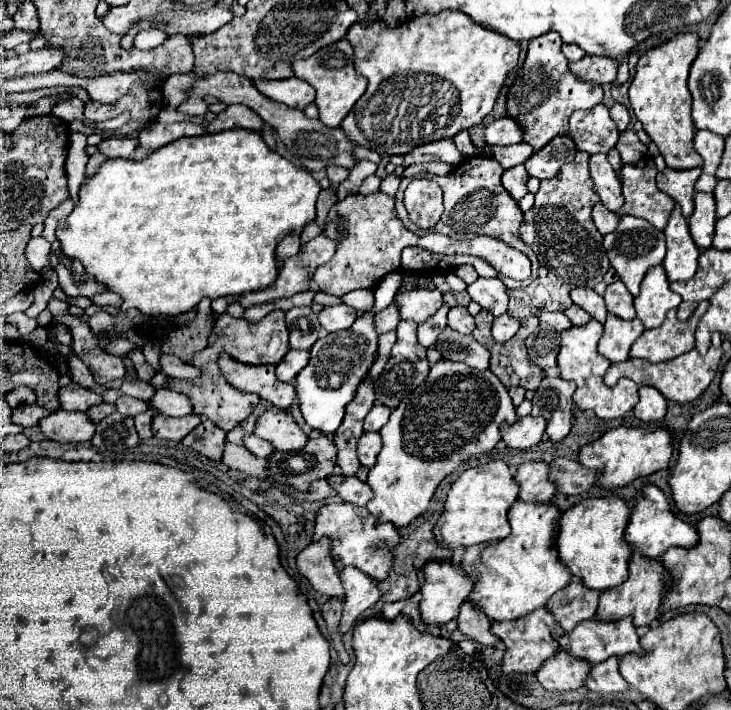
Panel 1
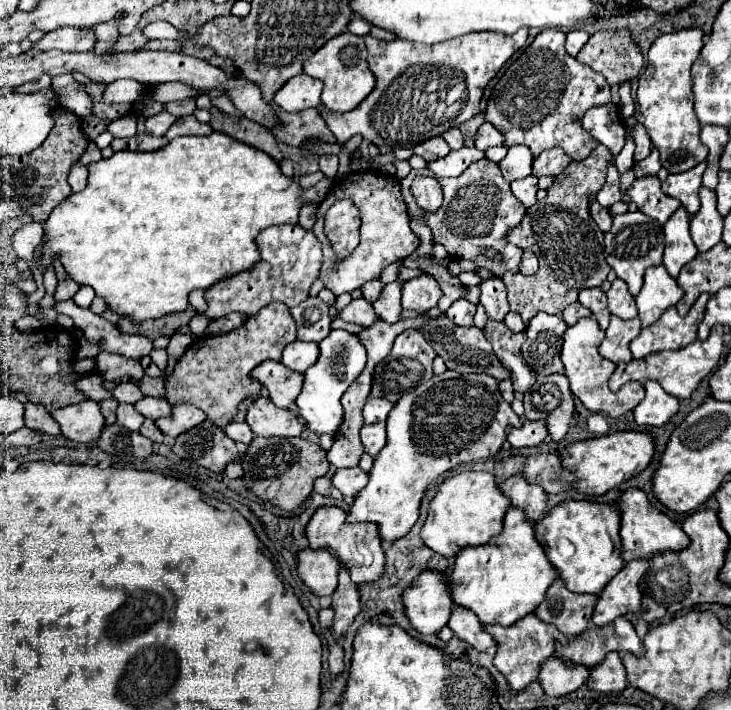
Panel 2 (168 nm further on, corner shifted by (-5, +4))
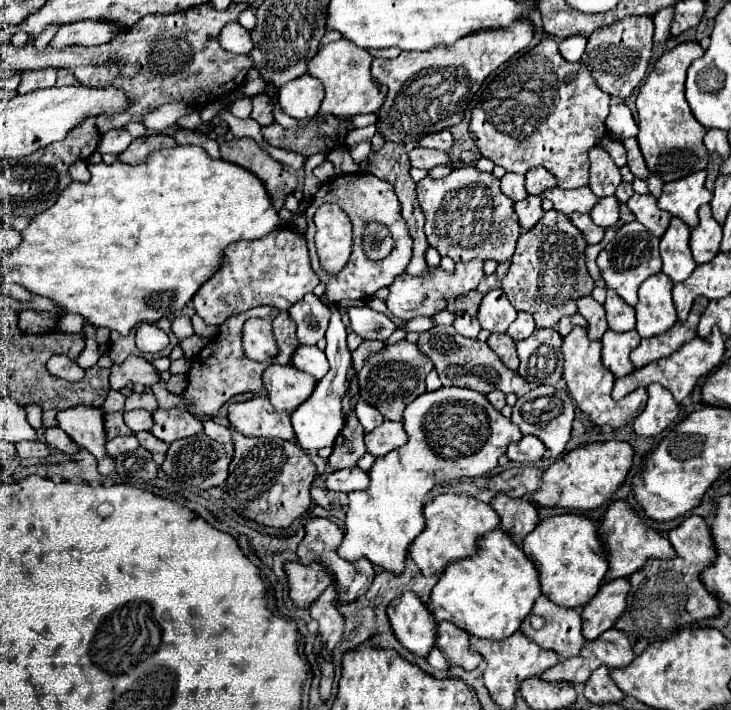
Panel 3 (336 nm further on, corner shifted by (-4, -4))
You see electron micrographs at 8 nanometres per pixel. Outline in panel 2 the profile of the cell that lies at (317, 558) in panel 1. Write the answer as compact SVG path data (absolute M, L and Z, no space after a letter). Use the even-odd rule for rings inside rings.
M304 548L298 552L298 576L316 596L330 596L338 586L340 562L328 550Z

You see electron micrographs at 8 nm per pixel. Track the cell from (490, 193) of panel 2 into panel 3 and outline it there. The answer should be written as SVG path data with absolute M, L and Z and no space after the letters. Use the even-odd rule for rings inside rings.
M465 166L465 168L455 168L449 176L441 180L433 180L427 176L417 182L417 198L427 218L425 236L429 240L429 246L437 248L441 256L451 256L455 262L467 262L473 258L481 258L481 260L493 258L497 262L511 260L517 238L521 234L521 226L515 218L513 200L501 192L499 180L493 174L479 172L475 166Z

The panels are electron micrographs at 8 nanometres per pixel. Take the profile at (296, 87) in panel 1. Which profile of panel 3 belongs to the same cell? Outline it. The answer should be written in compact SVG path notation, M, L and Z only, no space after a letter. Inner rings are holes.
M303 74L279 88L279 104L283 112L297 120L317 116L323 96L323 84L309 74Z

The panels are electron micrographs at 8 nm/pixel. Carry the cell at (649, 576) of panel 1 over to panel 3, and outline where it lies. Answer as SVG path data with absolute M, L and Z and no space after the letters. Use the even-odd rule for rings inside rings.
M625 578L611 580L599 588L595 598L583 608L583 636L585 640L599 638L605 630L613 628L617 618L625 612L625 598L629 582Z

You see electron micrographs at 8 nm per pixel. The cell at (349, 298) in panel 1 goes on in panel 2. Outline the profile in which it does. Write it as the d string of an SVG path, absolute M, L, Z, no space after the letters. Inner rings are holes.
M428 274L412 278L402 286L402 308L414 310L418 314L436 308L440 298L442 290L436 286L434 278L428 278Z

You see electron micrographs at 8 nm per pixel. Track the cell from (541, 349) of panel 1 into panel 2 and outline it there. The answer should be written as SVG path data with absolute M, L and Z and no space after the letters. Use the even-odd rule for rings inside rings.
M538 312L528 322L526 328L528 338L522 344L522 354L536 374L562 372L560 350L562 350L562 334L566 328L568 326L560 314Z

